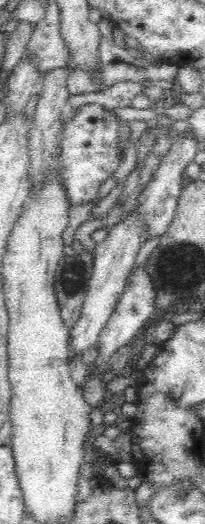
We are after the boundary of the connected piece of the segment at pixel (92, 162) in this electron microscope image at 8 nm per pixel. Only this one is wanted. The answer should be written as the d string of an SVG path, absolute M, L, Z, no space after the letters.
M92 104L80 107L80 114L66 124L60 133L60 145L62 145L62 179L66 183L66 191L70 197L70 206L78 206L84 202L90 202L98 198L101 183L112 176L112 173L120 166L117 158L119 150L117 142L124 137L127 127L118 123L116 113L103 110L102 106Z

